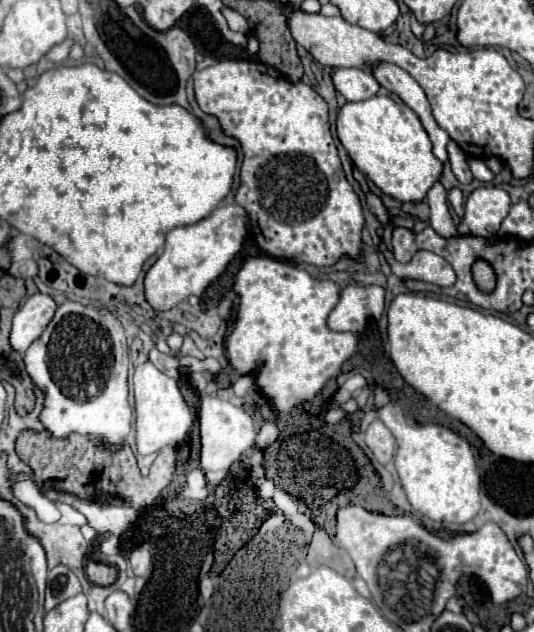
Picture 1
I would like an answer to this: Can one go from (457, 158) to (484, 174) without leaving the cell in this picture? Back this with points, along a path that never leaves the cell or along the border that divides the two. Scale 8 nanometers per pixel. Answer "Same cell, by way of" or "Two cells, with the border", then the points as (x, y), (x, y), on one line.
Two cells, with the border (468, 159), (467, 162), (470, 166), (470, 169), (472, 170), (474, 181)

